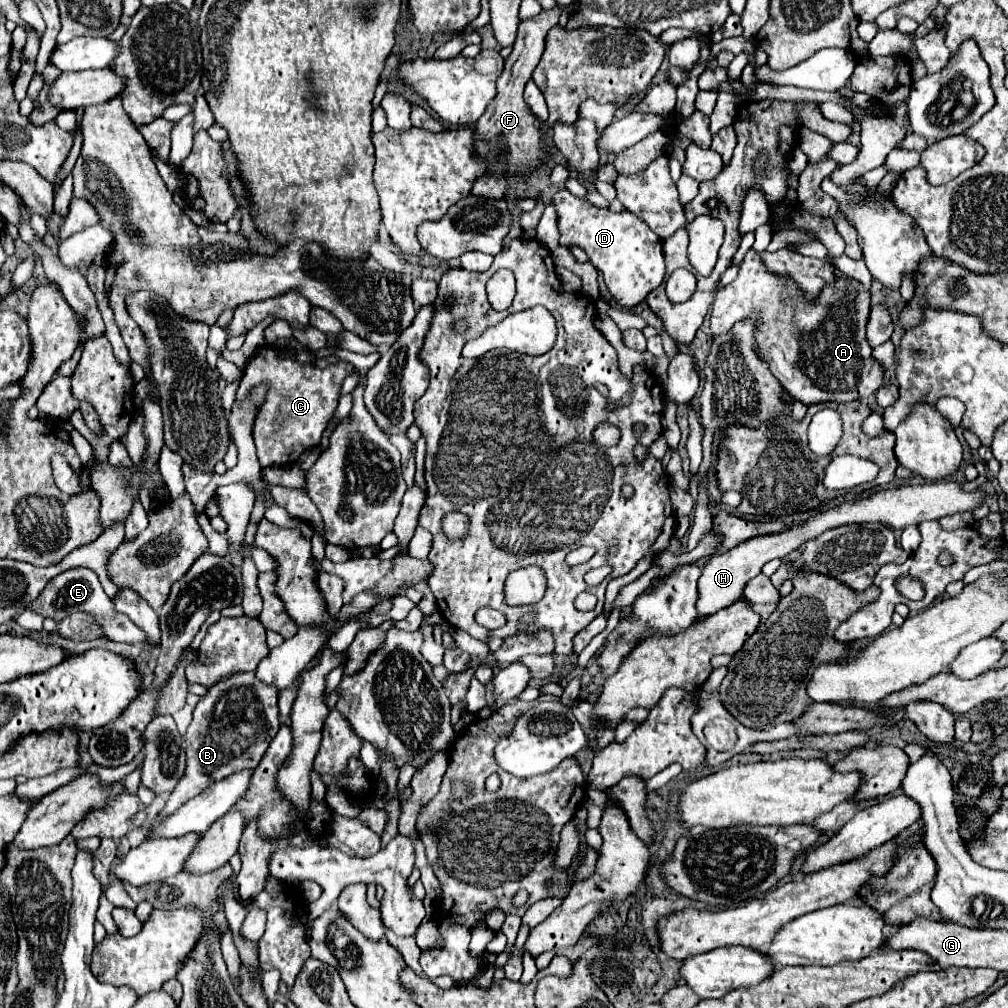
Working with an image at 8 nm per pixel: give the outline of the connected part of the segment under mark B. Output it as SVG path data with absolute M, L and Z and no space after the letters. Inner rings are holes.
M255 673L231 675L231 679L211 687L195 707L193 721L187 729L187 775L183 775L179 787L175 787L175 791L169 795L167 807L161 815L167 815L167 811L175 811L175 807L181 807L195 795L203 793L211 783L225 779L235 771L255 769L281 727L277 699L279 687L259 681ZM251 713L259 713L257 719L251 719ZM223 723L233 725L223 727Z

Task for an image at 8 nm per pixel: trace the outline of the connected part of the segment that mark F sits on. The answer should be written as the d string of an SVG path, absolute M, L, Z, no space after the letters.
M553 7L553 9L543 9L539 15L519 23L517 41L513 45L511 55L505 59L501 77L497 79L497 95L489 103L489 107L481 115L481 119L475 123L475 129L477 129L475 149L489 163L493 177L477 179L471 189L473 195L483 195L487 199L503 199L509 193L509 187L505 183L505 175L509 171L511 173L529 173L537 165L541 165L547 157L547 145L543 145L543 143L547 143L545 135L537 127L537 117L531 113L529 105L523 101L523 89L525 89L527 81L531 79L531 73L543 55L545 37L549 33L549 29L553 29L559 23L559 17L561 17L561 7Z

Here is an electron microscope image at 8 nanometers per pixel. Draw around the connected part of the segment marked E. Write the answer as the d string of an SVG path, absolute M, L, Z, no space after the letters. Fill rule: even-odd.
M75 567L75 569L67 569L67 571L59 573L55 579L51 579L51 583L47 583L43 593L39 593L39 597L27 605L27 609L31 609L33 613L37 613L41 617L49 617L57 623L61 619L69 617L71 613L89 613L95 617L97 625L101 627L101 631L107 639L143 647L143 631L139 631L139 627L135 627L135 623L131 623L131 619L127 619L125 613L115 611L115 603L105 595L97 575L87 567Z

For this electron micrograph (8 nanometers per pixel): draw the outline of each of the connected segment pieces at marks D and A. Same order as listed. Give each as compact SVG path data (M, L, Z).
M567 189L553 195L553 207L557 211L557 229L561 233L559 243L563 247L579 247L587 253L589 263L603 273L605 285L621 307L639 305L655 287L661 285L665 275L663 241L651 233L651 229L633 213L613 213L599 209L583 197L575 197Z
M749 249L739 265L737 279L729 283L723 291L719 291L715 297L711 309L711 333L727 333L737 321L743 321L753 311L757 311L759 323L755 331L755 353L769 365L769 371L781 381L783 387L787 387L793 397L797 397L805 405L811 405L815 401L815 395L873 395L883 385L885 367L871 355L873 347L869 345L865 335L869 303L871 291L849 275L835 277L835 283L825 285L819 297L807 299L793 279L767 271L761 261L761 255Z

